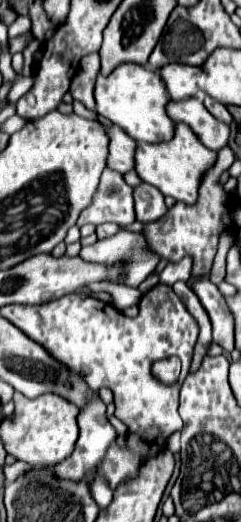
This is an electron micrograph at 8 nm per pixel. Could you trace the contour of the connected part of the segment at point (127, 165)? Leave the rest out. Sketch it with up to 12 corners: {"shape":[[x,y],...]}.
{"shape":[[118,126],[110,138],[108,166],[120,174],[134,170],[136,142]]}

